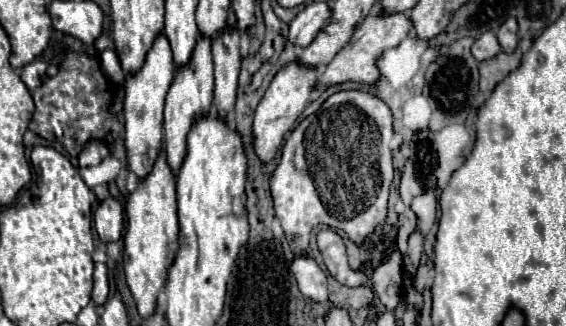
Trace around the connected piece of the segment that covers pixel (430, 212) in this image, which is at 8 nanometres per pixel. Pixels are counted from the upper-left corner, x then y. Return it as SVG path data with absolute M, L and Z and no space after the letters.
M434 192L420 194L418 198L414 198L410 208L418 216L418 230L420 230L420 234L426 236L430 232L434 220L436 220L436 196L434 196Z

